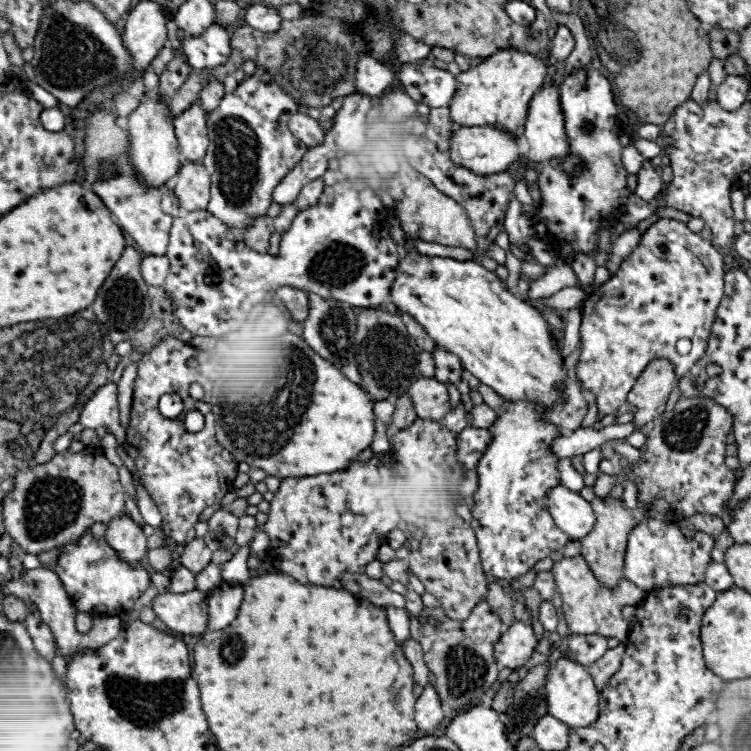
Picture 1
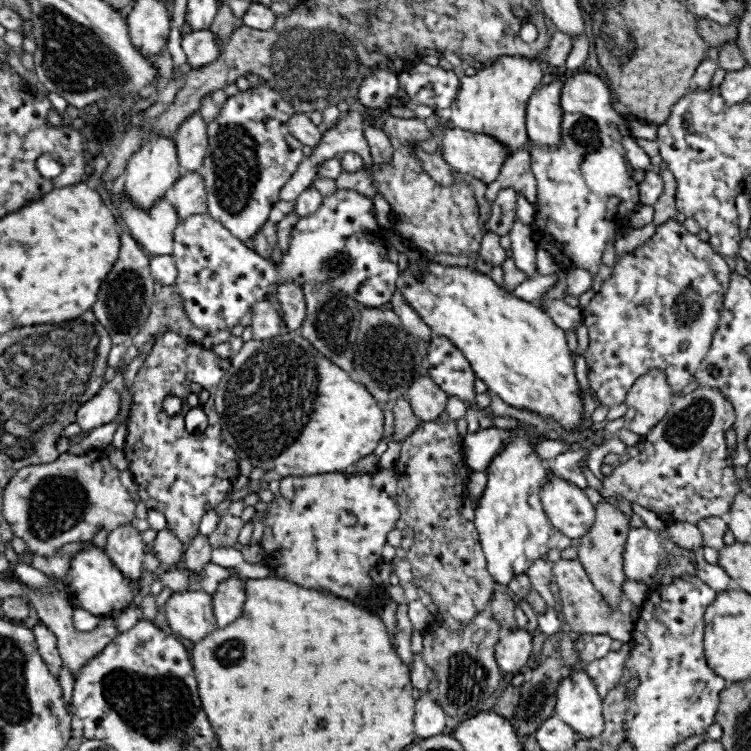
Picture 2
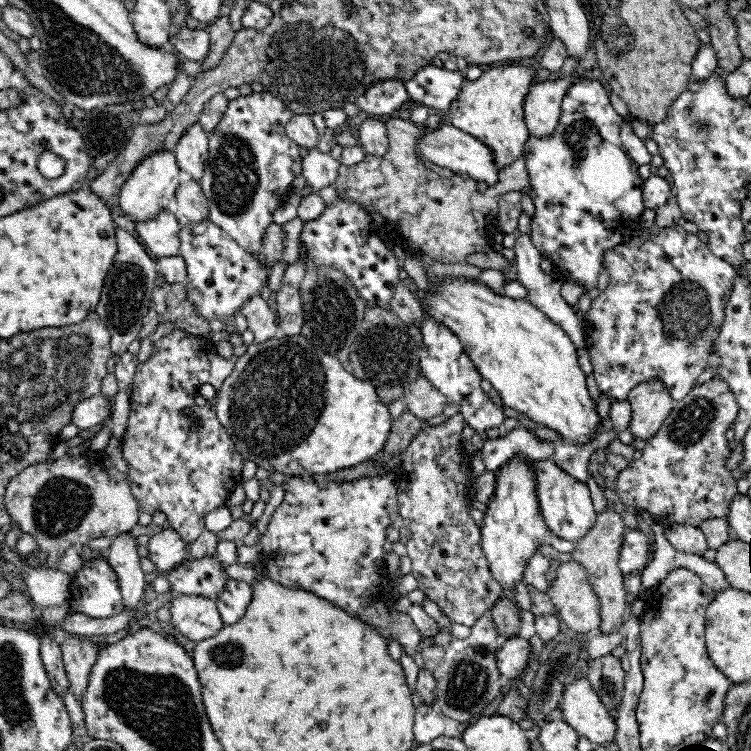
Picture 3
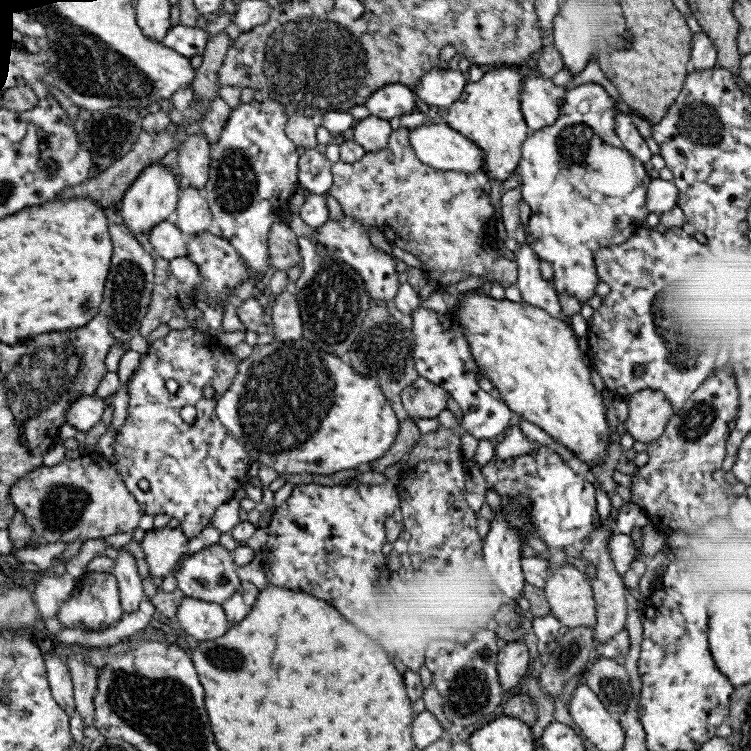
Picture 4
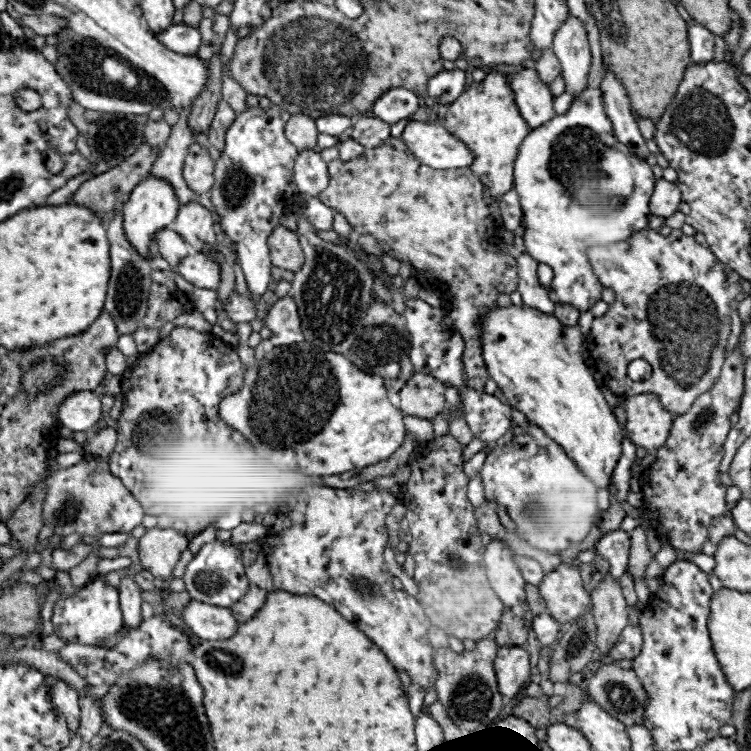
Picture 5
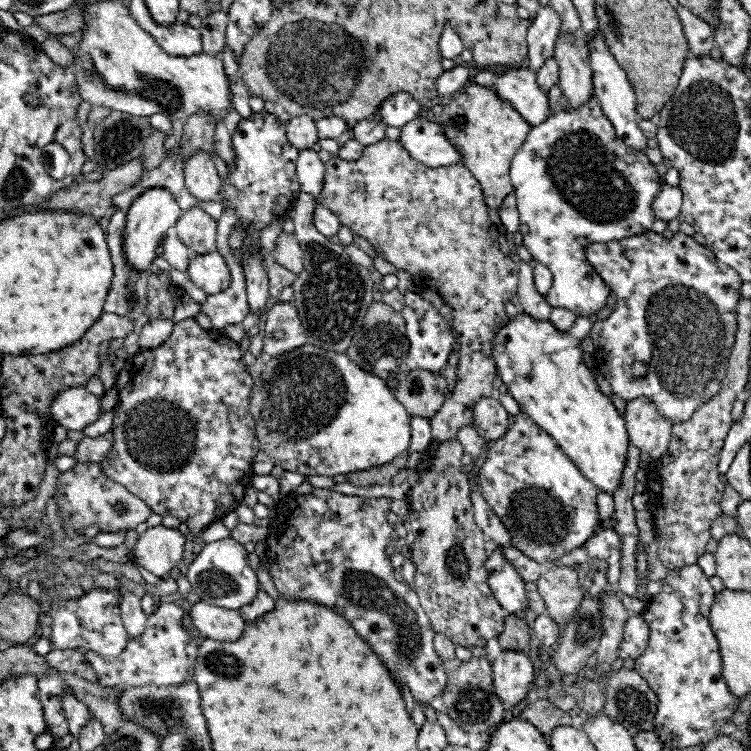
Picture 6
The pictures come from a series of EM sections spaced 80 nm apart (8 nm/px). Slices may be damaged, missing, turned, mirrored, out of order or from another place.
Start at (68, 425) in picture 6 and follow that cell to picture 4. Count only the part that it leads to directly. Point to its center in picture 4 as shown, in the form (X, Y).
(87, 411)

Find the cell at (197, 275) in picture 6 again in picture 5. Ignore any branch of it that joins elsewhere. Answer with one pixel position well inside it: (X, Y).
(197, 269)

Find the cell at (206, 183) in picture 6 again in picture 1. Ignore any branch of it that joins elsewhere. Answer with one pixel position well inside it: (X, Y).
(191, 126)

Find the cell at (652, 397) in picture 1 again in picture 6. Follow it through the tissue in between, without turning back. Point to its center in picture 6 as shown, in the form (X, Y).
(648, 431)

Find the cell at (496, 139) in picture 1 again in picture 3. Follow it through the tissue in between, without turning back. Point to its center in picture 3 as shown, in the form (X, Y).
(446, 146)

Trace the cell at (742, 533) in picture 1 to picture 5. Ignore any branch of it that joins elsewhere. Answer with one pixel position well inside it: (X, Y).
(745, 516)

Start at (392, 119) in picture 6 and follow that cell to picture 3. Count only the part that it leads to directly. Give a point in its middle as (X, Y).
(382, 99)

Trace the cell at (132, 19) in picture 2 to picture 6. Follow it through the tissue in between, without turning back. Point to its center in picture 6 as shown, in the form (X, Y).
(162, 4)

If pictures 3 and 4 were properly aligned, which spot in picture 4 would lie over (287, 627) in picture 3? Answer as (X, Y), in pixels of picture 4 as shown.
(287, 627)

